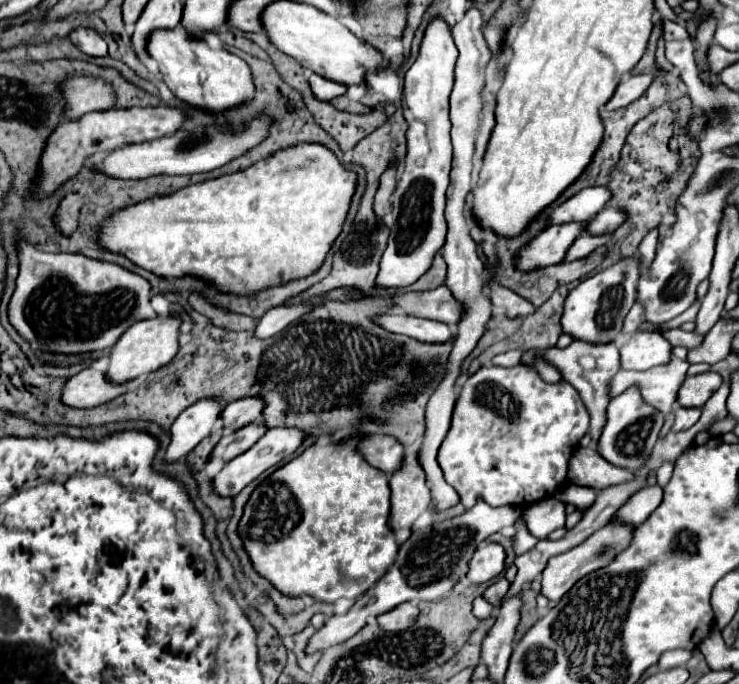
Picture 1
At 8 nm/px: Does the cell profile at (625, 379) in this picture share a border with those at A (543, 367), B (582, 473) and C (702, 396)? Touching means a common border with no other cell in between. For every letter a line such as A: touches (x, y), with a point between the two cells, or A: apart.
A: apart
B: apart
C: touches (679, 389)

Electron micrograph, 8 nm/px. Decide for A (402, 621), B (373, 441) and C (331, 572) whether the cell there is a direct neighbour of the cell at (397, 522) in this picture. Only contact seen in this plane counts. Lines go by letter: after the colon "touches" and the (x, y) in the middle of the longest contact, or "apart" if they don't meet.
A: apart
B: touches (399, 465)
C: touches (390, 505)

